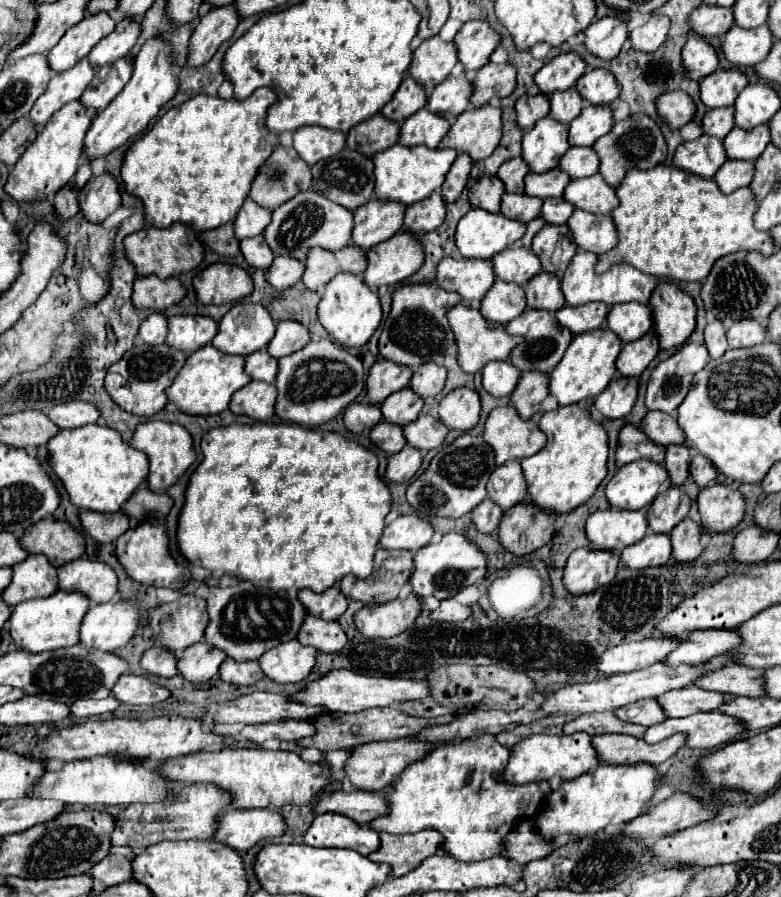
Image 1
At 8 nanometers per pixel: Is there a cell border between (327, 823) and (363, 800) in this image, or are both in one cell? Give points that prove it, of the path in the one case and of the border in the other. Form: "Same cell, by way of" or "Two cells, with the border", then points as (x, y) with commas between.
Two cells, with the border (314, 816), (331, 812), (339, 815), (344, 815), (345, 817), (349, 817), (349, 819), (356, 821), (359, 825), (368, 826)

